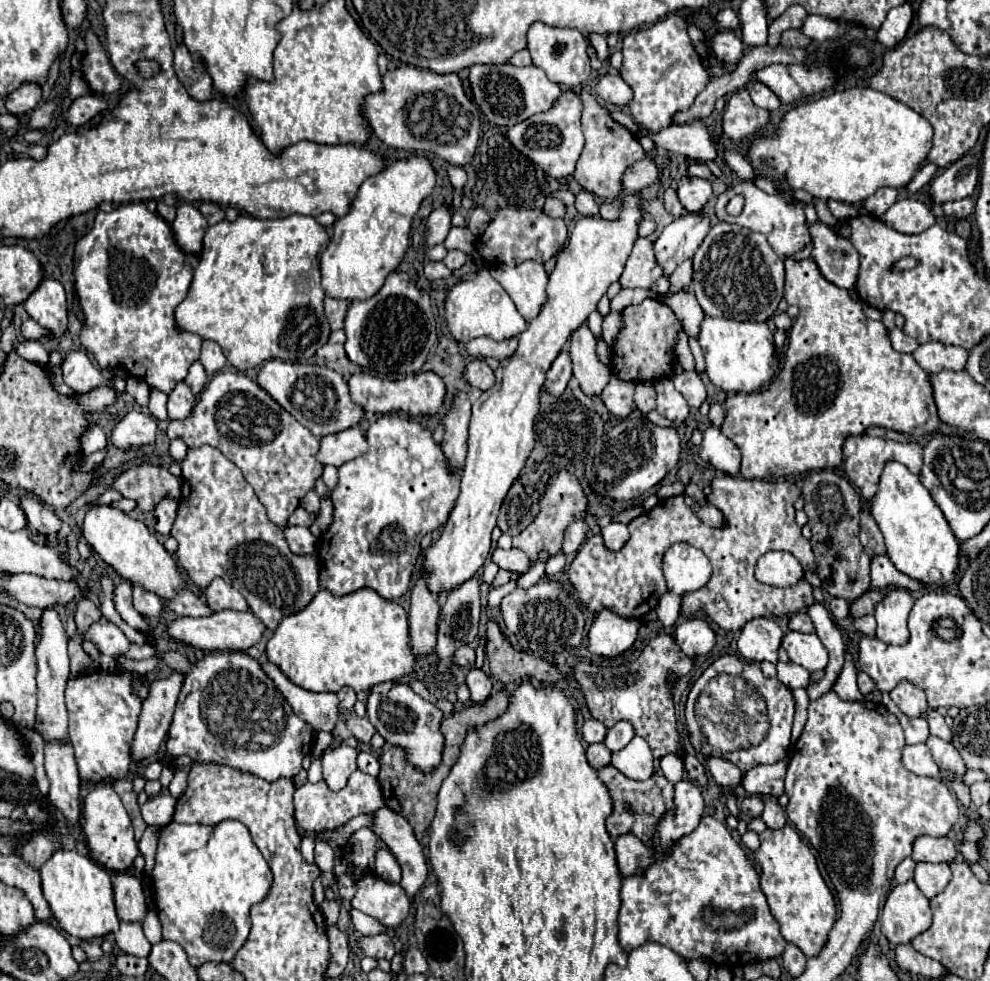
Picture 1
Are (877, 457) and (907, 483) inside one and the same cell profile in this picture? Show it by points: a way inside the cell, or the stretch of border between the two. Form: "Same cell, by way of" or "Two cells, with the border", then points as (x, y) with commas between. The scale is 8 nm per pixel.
Two cells, with the border (868, 504), (879, 490), (879, 481), (887, 463), (893, 461), (902, 463), (911, 473), (920, 476)

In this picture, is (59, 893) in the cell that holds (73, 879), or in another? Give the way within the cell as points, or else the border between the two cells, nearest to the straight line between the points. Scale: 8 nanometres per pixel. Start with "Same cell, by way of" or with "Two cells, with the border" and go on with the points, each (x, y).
Same cell, by way of (64, 885)

